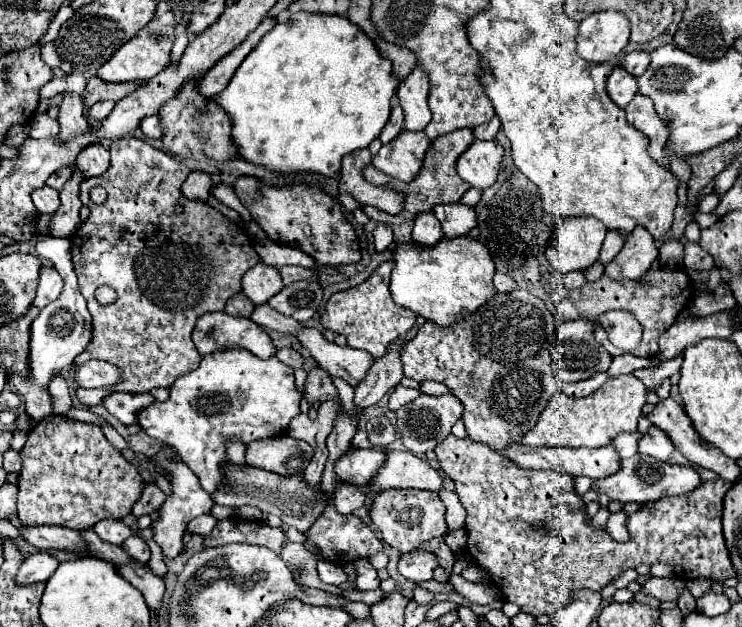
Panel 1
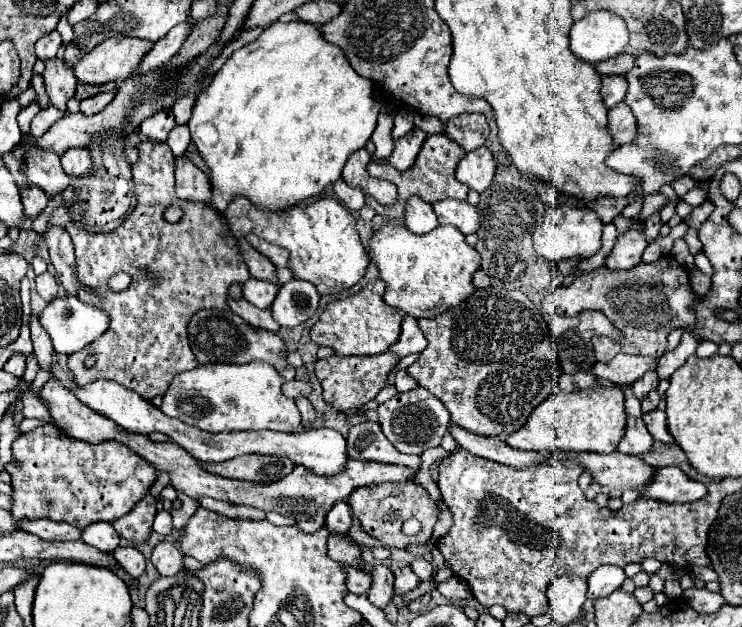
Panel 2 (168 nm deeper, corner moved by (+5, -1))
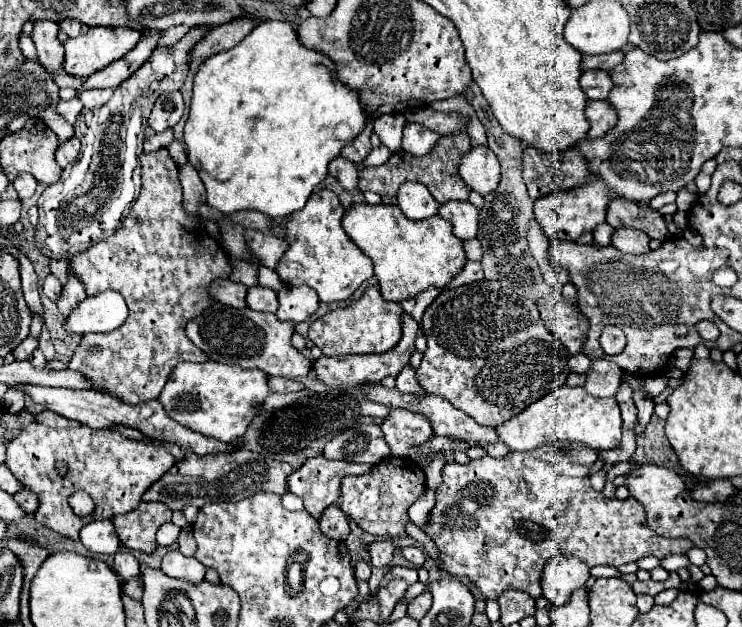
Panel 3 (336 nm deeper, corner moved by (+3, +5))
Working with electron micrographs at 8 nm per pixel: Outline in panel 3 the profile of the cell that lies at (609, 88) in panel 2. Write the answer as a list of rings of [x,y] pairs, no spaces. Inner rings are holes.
[[[584,70],[580,76],[580,86],[590,100],[606,100],[614,84],[606,70]]]

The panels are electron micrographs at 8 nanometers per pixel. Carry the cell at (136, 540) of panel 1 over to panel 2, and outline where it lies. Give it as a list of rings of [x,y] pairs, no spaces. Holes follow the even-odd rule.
[[[116,548],[112,556],[120,564],[120,568],[126,570],[132,578],[138,578],[146,566],[144,556],[136,548]]]

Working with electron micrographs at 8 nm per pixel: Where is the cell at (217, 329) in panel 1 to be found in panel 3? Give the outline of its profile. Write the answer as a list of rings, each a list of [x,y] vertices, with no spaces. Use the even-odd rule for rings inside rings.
[[[214,304],[186,324],[186,334],[214,362],[238,364],[242,368],[260,368],[268,372],[268,376],[284,378],[300,378],[312,370],[312,362],[290,344],[294,322],[280,322],[270,312],[256,312],[250,308],[236,310],[232,306]]]

